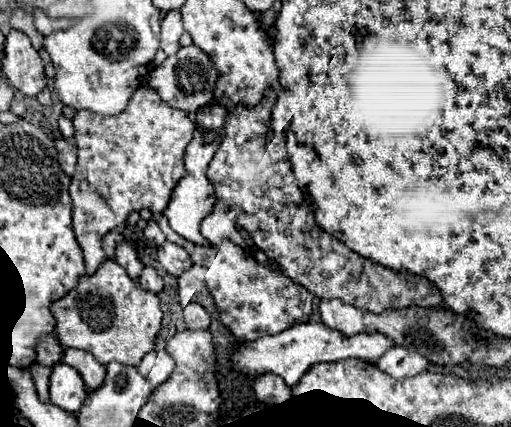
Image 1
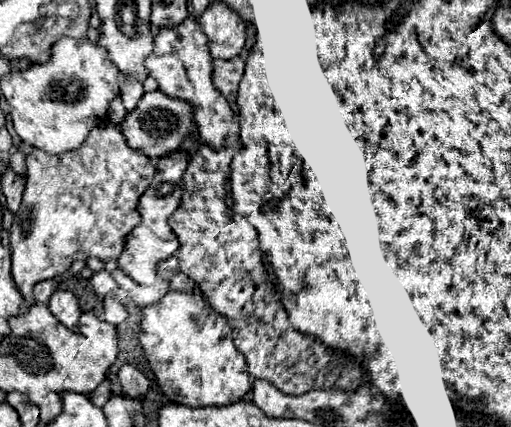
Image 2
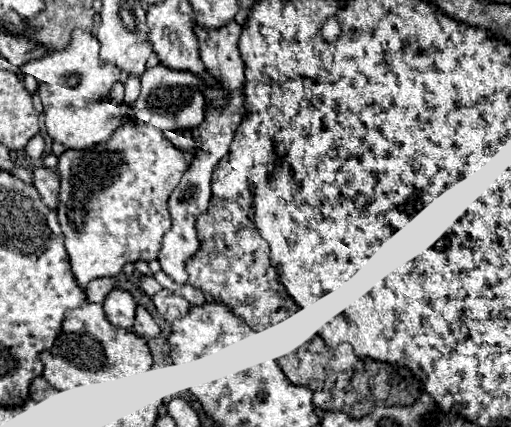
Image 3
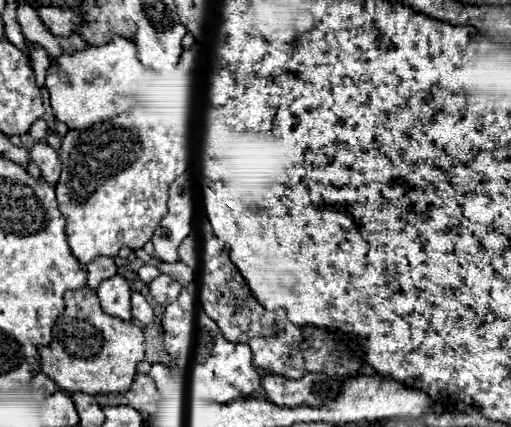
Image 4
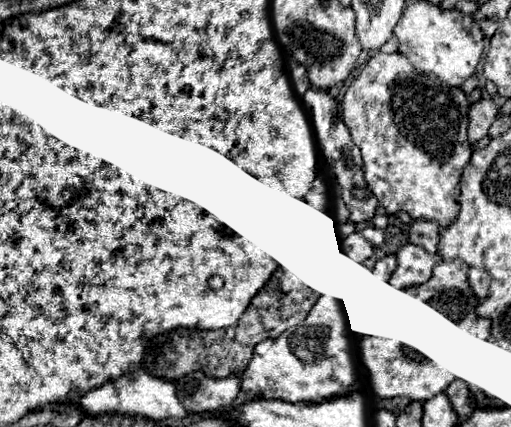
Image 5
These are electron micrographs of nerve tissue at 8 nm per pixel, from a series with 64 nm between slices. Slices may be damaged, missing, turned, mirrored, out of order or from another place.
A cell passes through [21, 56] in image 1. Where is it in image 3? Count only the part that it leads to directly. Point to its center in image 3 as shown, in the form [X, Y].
[1, 109]

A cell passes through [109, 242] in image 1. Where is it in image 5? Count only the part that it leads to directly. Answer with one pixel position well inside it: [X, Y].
[425, 234]

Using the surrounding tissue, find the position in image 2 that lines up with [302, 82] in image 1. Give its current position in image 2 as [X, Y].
[258, 140]

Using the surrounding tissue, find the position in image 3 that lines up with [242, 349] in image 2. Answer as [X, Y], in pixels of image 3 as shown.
[294, 382]

